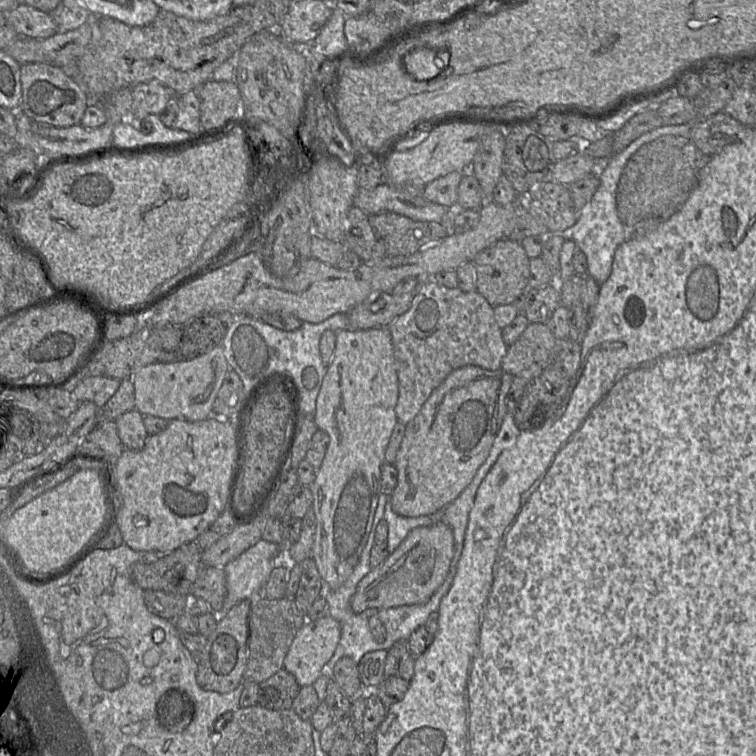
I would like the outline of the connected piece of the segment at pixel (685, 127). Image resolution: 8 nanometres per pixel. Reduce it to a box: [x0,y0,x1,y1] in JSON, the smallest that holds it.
[567,123,692,285]

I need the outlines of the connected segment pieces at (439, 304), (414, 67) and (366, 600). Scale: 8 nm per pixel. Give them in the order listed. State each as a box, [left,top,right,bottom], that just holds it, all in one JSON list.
[[389,279,508,425],[403,47,445,81],[351,523,454,613]]

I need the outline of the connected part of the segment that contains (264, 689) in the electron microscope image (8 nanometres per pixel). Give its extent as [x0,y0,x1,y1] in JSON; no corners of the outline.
[258,668,300,710]

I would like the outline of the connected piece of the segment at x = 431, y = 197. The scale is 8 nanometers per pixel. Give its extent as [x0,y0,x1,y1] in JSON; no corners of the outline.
[422,171,465,210]

